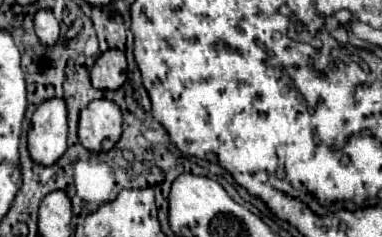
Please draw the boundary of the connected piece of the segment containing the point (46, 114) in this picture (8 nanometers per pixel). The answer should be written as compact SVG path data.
M63 99L43 101L31 119L27 135L29 153L35 163L53 165L67 149L67 105Z

